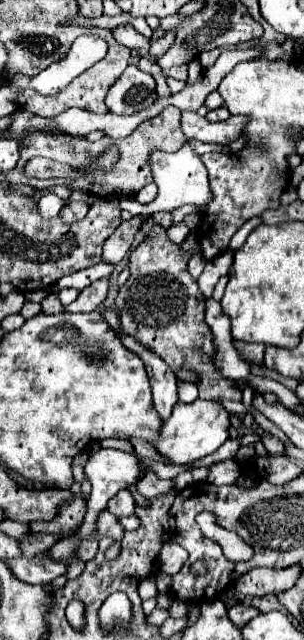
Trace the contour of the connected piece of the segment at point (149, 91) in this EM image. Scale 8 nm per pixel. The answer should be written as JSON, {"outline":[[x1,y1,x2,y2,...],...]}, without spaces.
{"outline":[[129,65,105,97,105,105,115,115,133,115,157,99,155,81,149,73]]}

